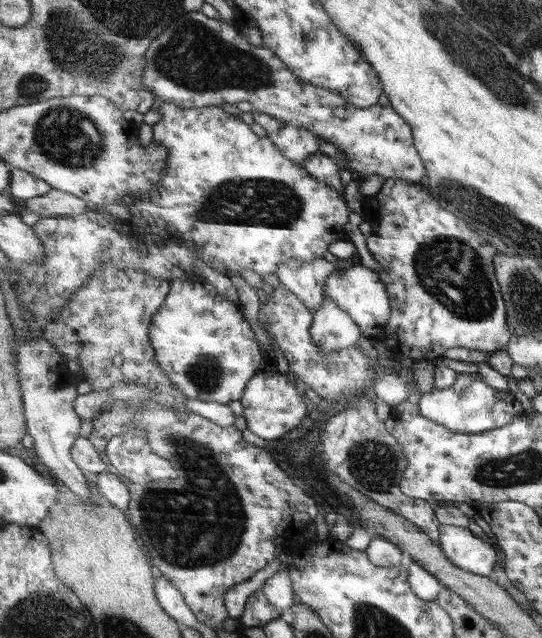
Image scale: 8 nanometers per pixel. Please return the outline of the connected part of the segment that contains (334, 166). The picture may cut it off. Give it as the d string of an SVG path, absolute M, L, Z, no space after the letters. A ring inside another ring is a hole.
M319 151L308 156L307 161L303 163L303 167L311 177L330 185L345 197L345 184L342 182L340 172L342 164L337 159Z

